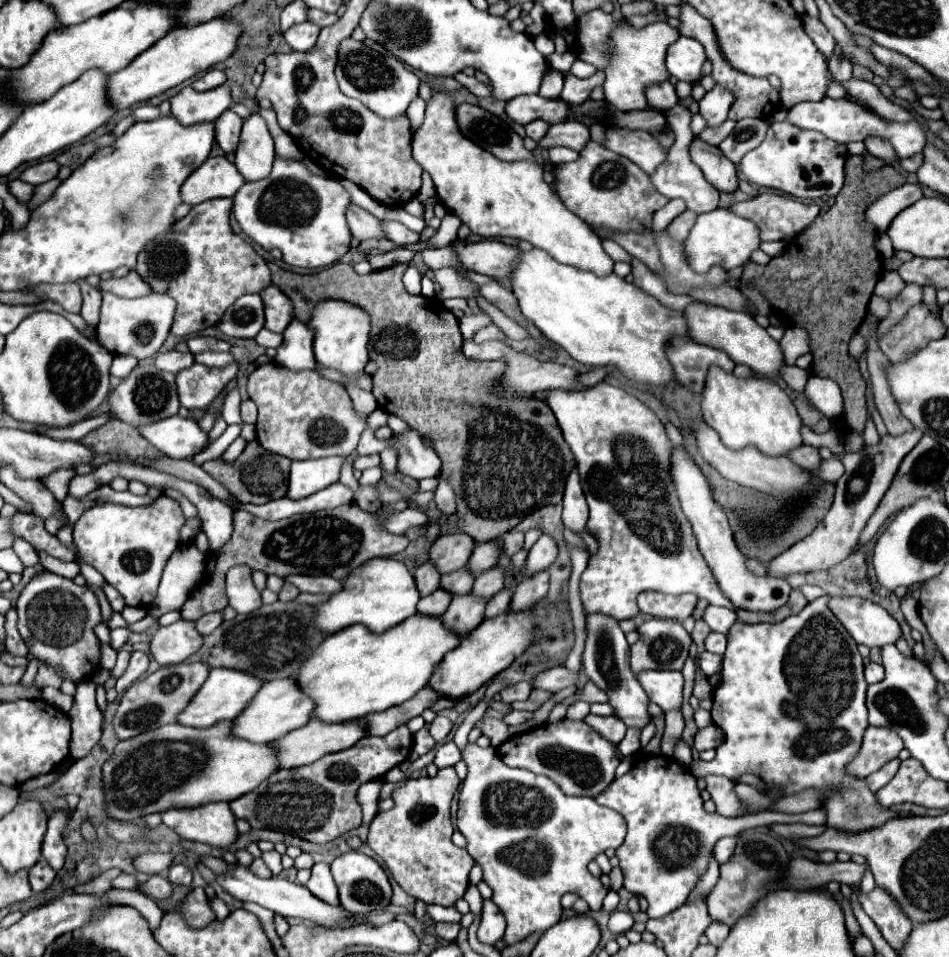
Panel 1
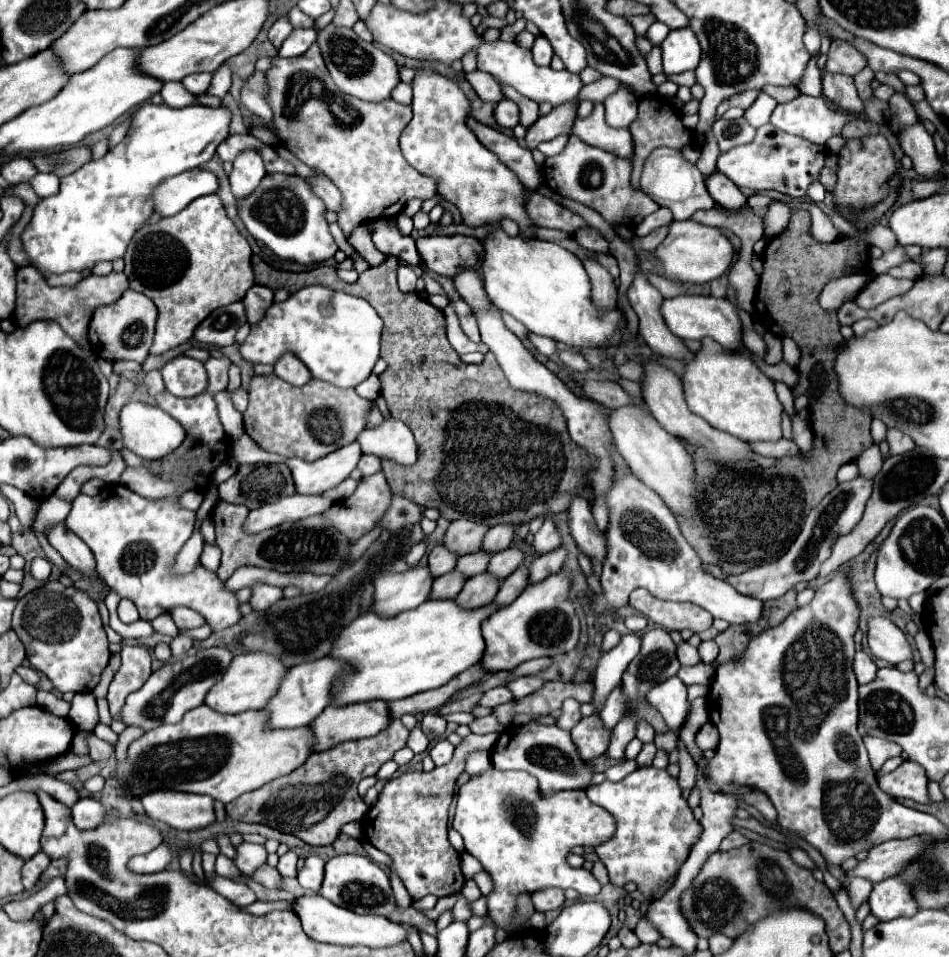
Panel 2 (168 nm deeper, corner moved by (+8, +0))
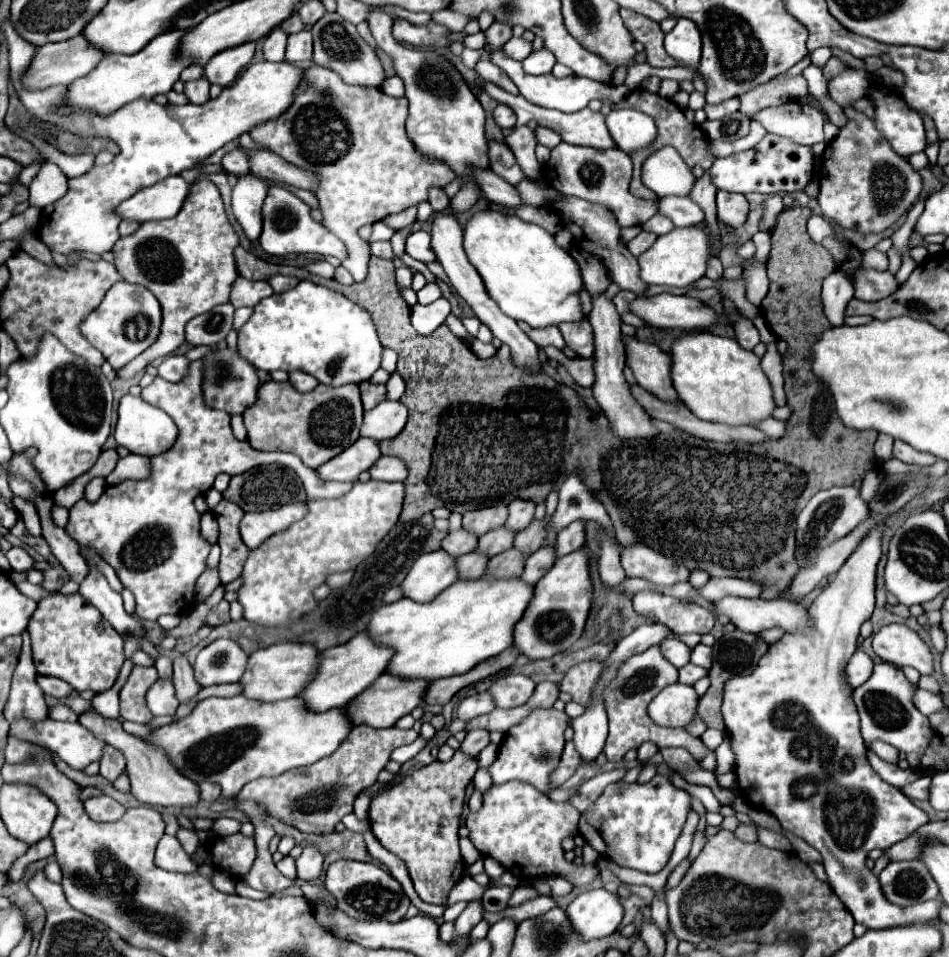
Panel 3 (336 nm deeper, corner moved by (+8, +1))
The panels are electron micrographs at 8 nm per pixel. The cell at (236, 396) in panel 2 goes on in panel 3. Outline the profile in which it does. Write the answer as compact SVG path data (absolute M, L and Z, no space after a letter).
M212 346L212 350L204 358L204 400L208 402L208 406L224 410L228 414L242 414L248 406L252 406L252 402L256 402L260 380L252 364L248 364L240 354L230 352L226 346Z

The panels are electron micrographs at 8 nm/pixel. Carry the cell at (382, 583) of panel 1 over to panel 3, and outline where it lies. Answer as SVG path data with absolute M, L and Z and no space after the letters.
M444 550L422 554L400 584L404 596L412 598L414 602L434 600L442 590L458 580L454 562L456 558L452 558Z

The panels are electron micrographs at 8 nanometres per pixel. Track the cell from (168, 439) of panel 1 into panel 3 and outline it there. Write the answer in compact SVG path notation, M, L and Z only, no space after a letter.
M126 394L126 396L122 396L120 406L118 406L118 422L114 428L114 438L116 438L118 446L124 446L134 454L156 456L156 454L166 452L176 442L178 428L164 410L144 402L142 398Z

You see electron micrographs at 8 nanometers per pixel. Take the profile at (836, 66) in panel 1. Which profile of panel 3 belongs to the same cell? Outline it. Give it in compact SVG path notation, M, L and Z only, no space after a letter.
M852 104L844 108L844 114L848 116L848 126L840 130L822 154L818 204L822 214L836 220L842 228L878 234L918 200L922 178L906 158L900 158L892 150L872 118L854 110Z

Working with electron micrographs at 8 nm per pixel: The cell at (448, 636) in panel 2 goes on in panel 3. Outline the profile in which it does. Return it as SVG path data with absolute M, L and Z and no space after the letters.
M520 578L510 580L458 580L448 590L440 592L432 602L420 604L412 602L410 598L402 598L394 604L380 606L370 622L368 622L368 636L384 648L392 650L392 658L384 670L384 674L392 674L398 680L438 680L456 674L466 674L476 664L504 652L512 644L512 626L524 614L534 586L520 582Z

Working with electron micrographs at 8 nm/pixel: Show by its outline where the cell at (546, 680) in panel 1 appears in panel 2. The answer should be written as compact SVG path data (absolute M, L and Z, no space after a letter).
M526 675L526 677L518 677L518 679L510 681L506 687L512 691L514 699L520 699L520 697L526 697L526 695L538 691L542 685L544 685L544 681L542 681L540 677L536 677L536 675Z

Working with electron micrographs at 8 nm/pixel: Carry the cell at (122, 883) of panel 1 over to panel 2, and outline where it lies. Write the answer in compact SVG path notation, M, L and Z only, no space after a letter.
M166 843L158 845L154 851L146 853L146 855L138 855L132 857L128 867L134 873L156 873L156 871L164 871L168 865L172 863L172 851Z

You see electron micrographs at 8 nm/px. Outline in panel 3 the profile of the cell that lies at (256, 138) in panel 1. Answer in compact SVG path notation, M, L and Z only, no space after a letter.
M252 172L240 176L236 186L232 188L232 210L248 240L258 240L260 236L260 206L264 202L266 192L268 180Z

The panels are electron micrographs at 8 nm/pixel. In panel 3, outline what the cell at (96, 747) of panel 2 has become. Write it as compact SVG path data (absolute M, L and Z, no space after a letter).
M104 746L104 752L102 752L102 758L100 758L100 774L104 778L108 778L110 782L114 782L120 772L126 768L126 758L120 750L116 750L114 746Z

